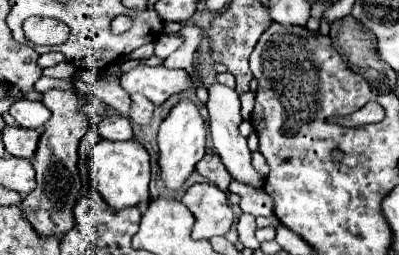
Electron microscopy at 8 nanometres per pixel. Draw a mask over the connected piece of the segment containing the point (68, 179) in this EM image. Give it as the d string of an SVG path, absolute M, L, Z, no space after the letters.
M48 90L42 94L44 104L50 108L52 118L44 124L44 134L40 136L40 144L34 156L36 170L36 188L20 202L22 218L30 222L30 226L42 236L62 238L74 226L74 204L78 200L78 192L82 188L82 180L78 174L78 144L84 132L88 130L88 116L78 114L78 106L84 106L74 92L66 90Z

